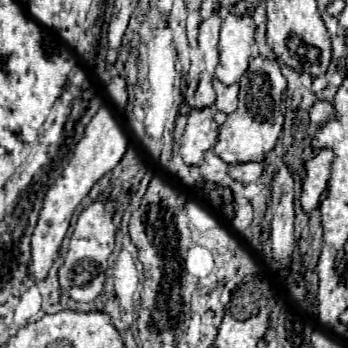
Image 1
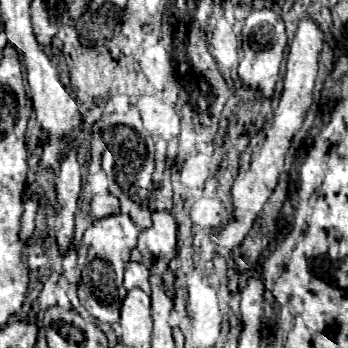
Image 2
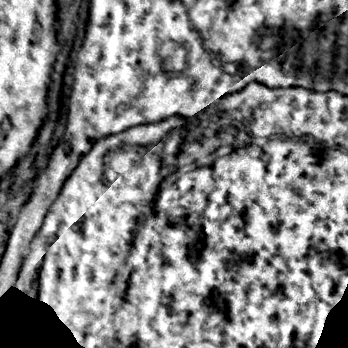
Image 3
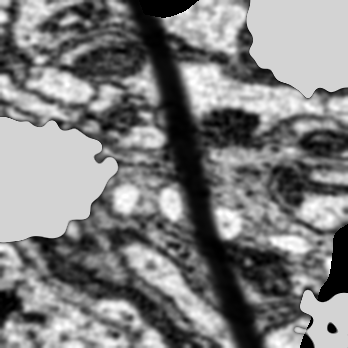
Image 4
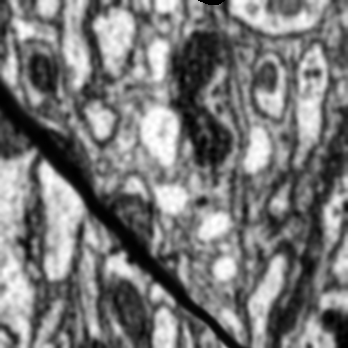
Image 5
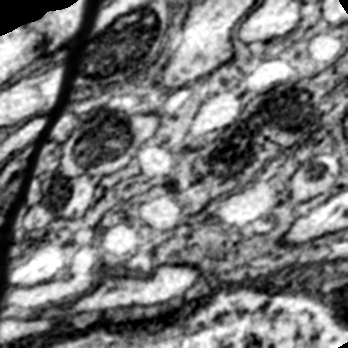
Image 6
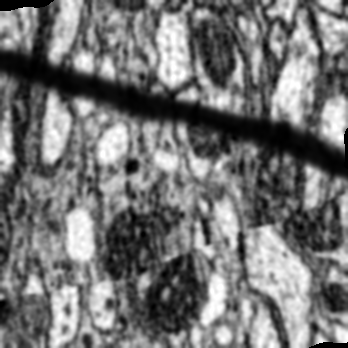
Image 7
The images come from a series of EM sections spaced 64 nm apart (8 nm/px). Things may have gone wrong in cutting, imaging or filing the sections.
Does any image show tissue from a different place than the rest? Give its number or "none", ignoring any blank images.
3

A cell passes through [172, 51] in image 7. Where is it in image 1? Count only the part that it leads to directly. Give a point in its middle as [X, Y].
[235, 44]

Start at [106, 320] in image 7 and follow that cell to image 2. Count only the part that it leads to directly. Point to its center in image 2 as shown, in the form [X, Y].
[264, 39]

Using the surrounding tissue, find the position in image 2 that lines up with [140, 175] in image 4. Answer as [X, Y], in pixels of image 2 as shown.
[186, 206]

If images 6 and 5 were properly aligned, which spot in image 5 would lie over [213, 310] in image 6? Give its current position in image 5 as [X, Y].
[336, 229]

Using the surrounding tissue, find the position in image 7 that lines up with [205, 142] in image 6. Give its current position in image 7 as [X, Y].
[160, 218]

